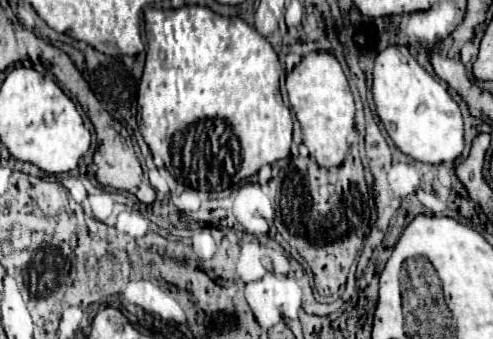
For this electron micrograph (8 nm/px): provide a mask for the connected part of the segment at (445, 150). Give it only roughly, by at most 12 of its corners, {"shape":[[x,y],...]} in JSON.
{"shape":[[407,47],[375,57],[371,93],[395,147],[455,161],[465,125]]}

